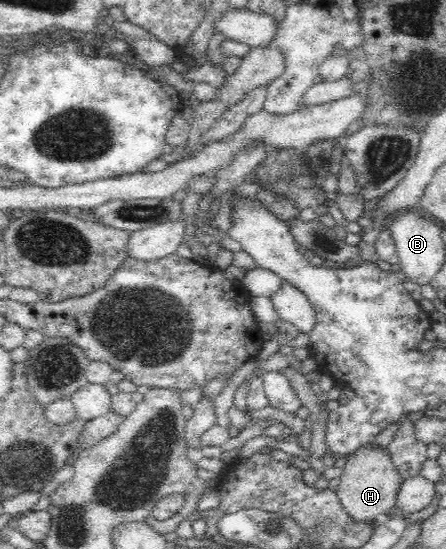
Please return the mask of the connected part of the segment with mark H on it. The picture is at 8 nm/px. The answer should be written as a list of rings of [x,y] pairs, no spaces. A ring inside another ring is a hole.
[[[372,444],[363,447],[342,467],[340,484],[336,490],[340,503],[353,521],[377,523],[391,508],[396,506],[396,498],[402,485],[403,477],[393,465],[387,449],[372,449]]]

